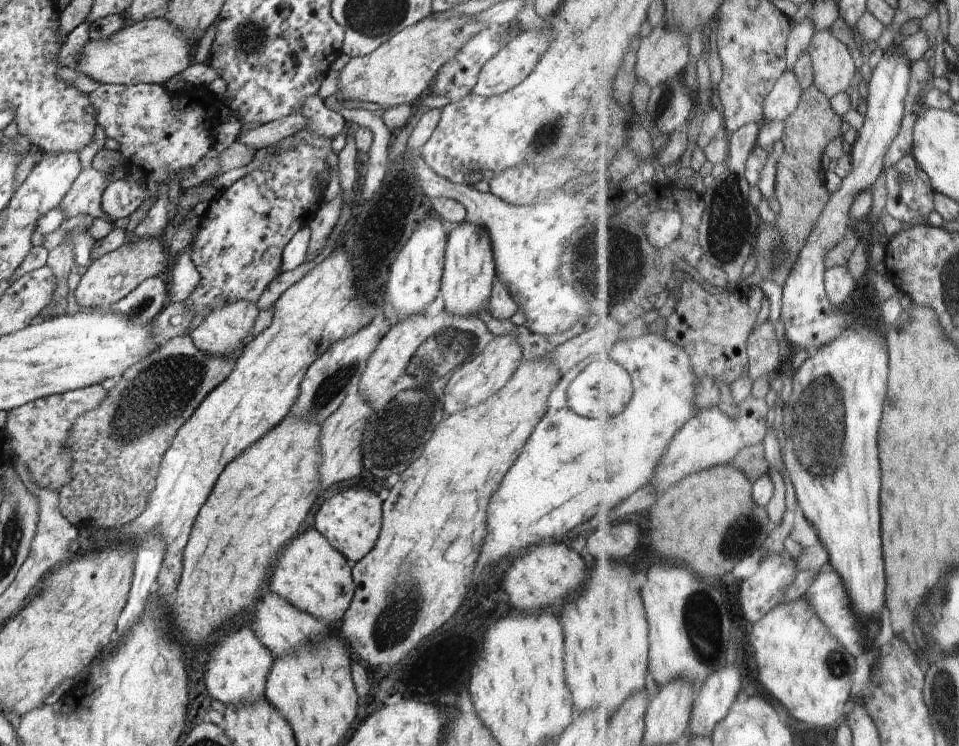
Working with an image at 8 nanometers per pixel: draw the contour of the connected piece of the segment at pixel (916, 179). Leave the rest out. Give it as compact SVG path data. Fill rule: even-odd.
M915 153L907 154L886 170L888 203L886 211L900 221L919 224L937 210L936 190L920 176L923 166Z

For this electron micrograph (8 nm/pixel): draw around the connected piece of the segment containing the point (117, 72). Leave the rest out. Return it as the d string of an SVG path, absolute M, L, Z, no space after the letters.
M164 16L136 21L120 29L106 40L89 41L83 48L76 70L88 78L107 85L137 85L158 83L164 85L173 76L184 72L190 64L190 50L197 44Z

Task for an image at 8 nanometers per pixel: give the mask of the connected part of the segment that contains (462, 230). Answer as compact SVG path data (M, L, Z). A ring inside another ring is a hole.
M464 220L447 234L445 265L441 278L440 294L443 295L445 311L453 315L469 317L485 309L489 303L496 263L487 230L476 223Z

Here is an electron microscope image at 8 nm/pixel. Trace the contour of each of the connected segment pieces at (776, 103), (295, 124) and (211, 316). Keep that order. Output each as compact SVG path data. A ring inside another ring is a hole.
M789 68L767 100L768 120L787 119L802 102L805 93L796 70Z
M301 112L292 113L283 119L272 120L254 130L241 134L238 136L238 140L242 141L246 146L254 148L254 150L266 149L279 140L291 137L298 131L308 127L309 124L310 120Z
M237 300L210 311L189 335L209 355L232 356L242 351L259 313L256 303Z

